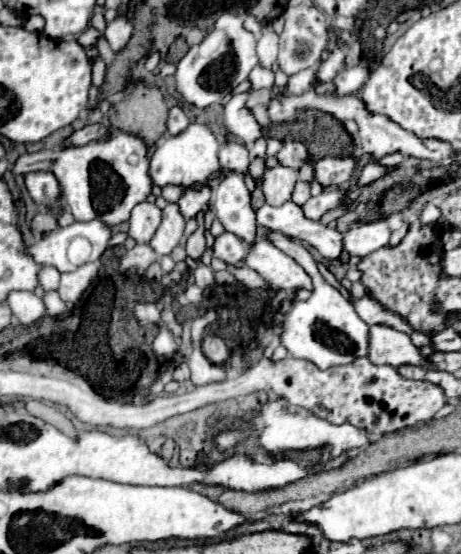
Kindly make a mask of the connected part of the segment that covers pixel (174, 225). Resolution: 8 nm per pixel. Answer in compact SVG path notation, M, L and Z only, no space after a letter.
M169 203L165 209L163 209L163 221L157 229L157 233L153 235L153 239L149 241L151 249L163 257L163 255L169 255L181 241L183 237L183 229L185 229L185 219L183 215L179 213L179 207L175 203Z

